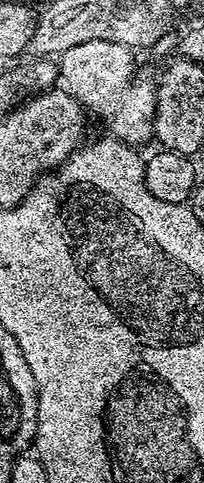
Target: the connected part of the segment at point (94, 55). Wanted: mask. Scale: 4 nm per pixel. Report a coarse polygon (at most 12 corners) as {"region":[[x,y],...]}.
{"region":[[129,45],[62,54],[71,93],[129,147],[151,142],[156,85]]}

